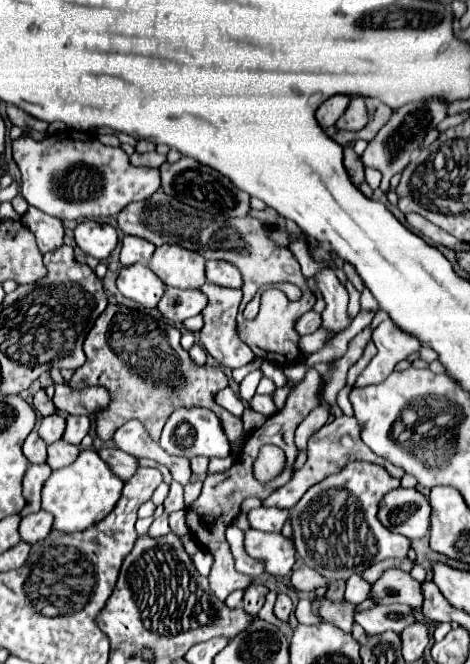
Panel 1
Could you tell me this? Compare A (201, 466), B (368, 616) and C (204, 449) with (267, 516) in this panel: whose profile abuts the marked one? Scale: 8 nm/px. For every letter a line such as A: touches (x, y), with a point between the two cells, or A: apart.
A: apart
B: apart
C: apart

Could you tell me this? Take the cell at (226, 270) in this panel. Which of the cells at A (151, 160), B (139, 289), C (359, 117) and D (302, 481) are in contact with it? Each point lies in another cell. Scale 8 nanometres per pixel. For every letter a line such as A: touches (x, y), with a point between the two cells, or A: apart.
A: apart
B: apart
C: apart
D: apart

